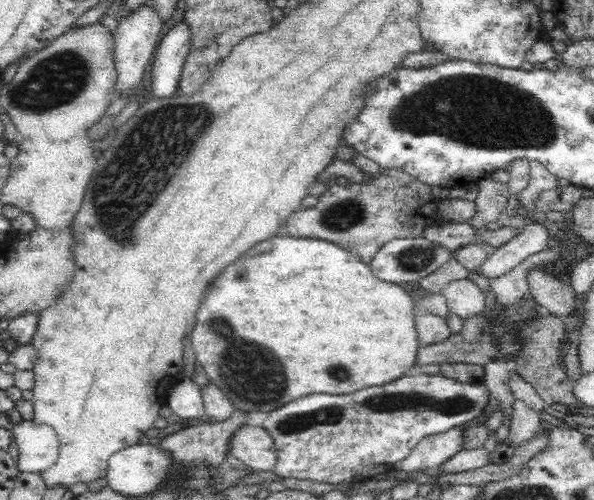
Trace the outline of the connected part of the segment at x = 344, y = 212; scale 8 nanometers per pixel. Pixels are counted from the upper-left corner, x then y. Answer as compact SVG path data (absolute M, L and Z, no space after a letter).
M386 170L382 173L372 173L370 183L352 183L349 187L339 186L334 182L318 197L316 205L308 209L299 208L293 212L284 223L286 235L295 238L323 239L334 242L346 251L355 253L364 263L369 264L376 252L391 239L423 237L424 230L434 224L443 223L439 216L439 203L432 195L430 186L420 183L410 175L400 170Z

